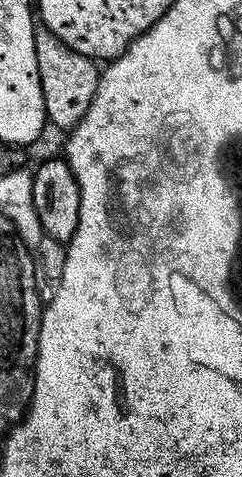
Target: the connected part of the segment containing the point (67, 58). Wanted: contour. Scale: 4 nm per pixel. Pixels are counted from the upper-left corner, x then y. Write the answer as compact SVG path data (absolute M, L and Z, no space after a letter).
M46 28L36 29L34 35L36 58L38 59L38 79L42 83L42 99L44 115L63 131L75 129L86 111L92 106L94 95L98 91L98 83L102 72L87 53L78 53L75 49L64 46L54 34Z

